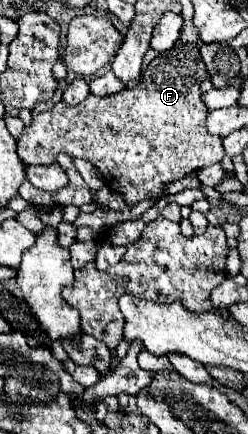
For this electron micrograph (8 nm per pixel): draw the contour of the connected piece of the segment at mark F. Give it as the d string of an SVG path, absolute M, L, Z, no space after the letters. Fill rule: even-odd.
M176 42L172 50L158 54L150 62L148 70L142 74L142 80L136 86L124 88L124 92L102 98L90 94L82 104L76 106L64 106L64 102L56 102L48 112L32 112L32 124L26 126L22 136L16 140L18 156L24 164L44 166L54 164L54 158L60 152L84 158L100 170L108 188L120 192L128 206L136 206L144 198L164 198L164 186L168 182L180 180L196 168L216 164L224 156L222 140L218 136L212 136L206 128L208 112L200 96L200 82L206 76L208 72L202 62L198 44Z

